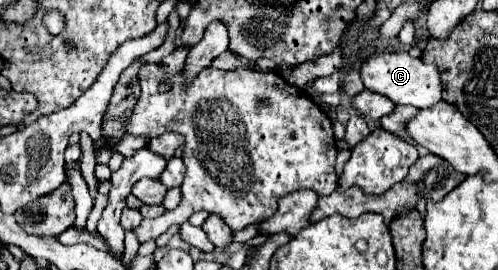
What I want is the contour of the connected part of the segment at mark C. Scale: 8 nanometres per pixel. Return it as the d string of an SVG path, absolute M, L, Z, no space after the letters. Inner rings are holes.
M378 52L372 54L360 70L364 88L386 96L394 104L408 104L414 108L430 108L442 100L442 84L434 66L412 58L408 52Z

